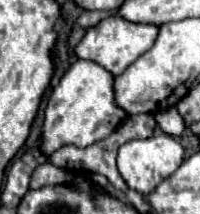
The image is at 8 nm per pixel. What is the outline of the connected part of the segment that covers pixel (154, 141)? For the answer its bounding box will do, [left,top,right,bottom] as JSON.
[118,133,184,195]

